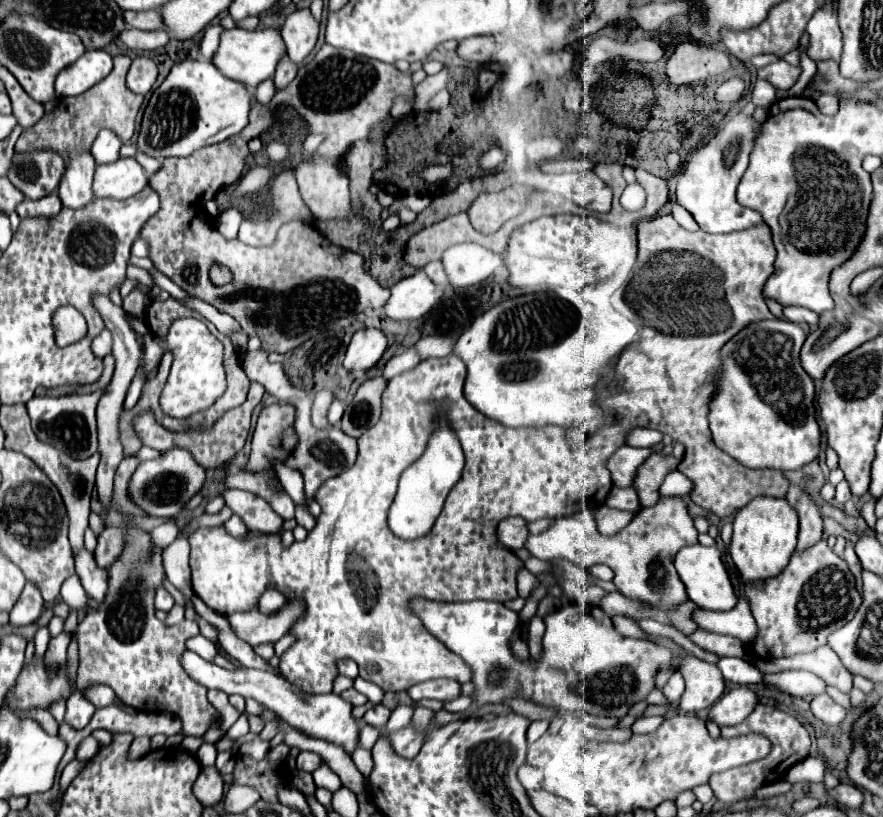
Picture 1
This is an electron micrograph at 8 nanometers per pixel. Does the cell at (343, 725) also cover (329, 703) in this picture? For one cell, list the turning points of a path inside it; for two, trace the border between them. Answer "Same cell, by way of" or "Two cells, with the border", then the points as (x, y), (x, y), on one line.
Same cell, by way of (336, 714)

